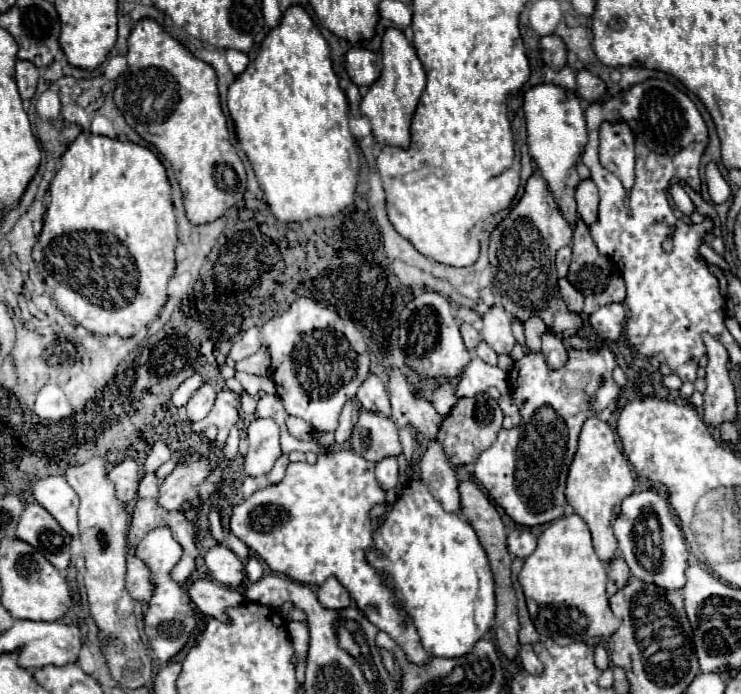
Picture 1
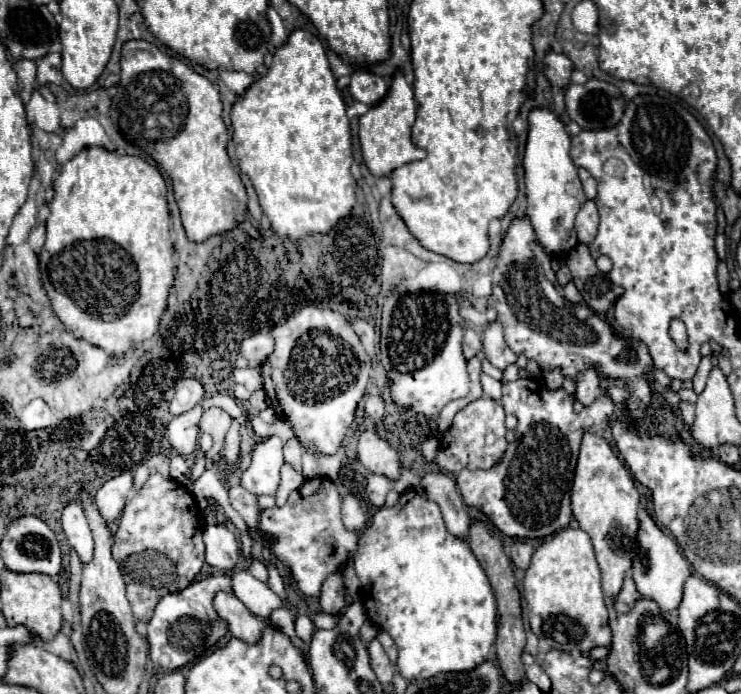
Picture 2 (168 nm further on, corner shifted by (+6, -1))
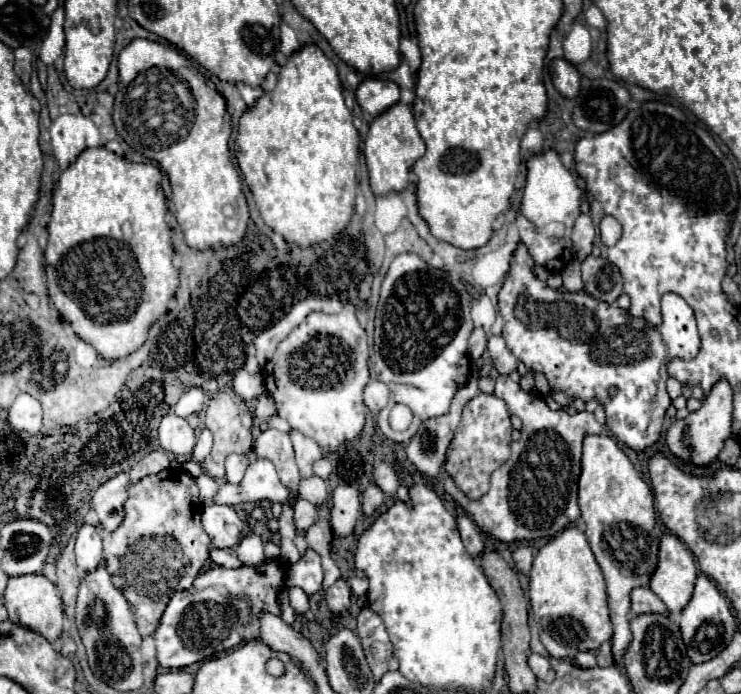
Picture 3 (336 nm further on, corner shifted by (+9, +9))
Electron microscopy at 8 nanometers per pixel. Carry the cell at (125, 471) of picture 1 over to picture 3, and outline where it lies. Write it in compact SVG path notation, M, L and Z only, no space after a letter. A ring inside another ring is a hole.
M120 473L96 489L92 497L92 507L98 513L104 531L114 531L118 529L118 525L122 525L126 517L124 503L128 497L128 483L128 475Z

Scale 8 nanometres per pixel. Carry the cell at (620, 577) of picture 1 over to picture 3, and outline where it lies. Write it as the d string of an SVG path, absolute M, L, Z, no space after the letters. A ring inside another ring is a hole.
M636 587L632 591L632 615L638 615L638 613L666 613L668 615L668 609L650 589Z

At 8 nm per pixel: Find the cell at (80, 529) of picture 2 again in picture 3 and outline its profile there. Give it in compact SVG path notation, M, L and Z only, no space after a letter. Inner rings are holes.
M82 525L76 537L76 563L80 573L90 573L102 563L102 539L94 525Z

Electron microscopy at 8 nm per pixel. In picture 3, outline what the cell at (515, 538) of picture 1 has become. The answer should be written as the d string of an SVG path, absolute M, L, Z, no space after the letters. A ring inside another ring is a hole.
M522 543L522 545L514 547L514 551L512 551L512 559L514 559L514 563L516 563L516 569L518 569L520 573L528 575L528 573L530 573L530 569L532 569L534 551L532 551L532 547L530 547L530 545Z

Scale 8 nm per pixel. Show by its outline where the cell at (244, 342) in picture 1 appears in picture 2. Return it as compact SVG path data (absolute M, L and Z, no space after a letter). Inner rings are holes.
M253 333L239 343L239 353L251 363L263 363L273 351L273 339L269 333Z

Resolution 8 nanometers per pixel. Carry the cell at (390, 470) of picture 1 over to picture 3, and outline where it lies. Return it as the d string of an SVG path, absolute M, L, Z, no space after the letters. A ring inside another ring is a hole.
M370 483L370 487L362 493L362 513L364 513L364 517L372 517L384 505L384 501L386 501L384 493L374 483Z

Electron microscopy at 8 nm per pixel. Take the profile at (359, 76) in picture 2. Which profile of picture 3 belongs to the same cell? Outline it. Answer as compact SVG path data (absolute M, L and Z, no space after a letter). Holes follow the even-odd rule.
M370 77L356 89L356 99L364 111L368 111L372 117L378 117L382 109L390 109L390 105L396 105L400 101L400 87L392 81Z

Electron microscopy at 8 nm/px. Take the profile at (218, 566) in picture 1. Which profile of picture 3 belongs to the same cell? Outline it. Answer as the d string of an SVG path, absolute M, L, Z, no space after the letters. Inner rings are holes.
M208 505L202 511L202 525L212 539L212 547L228 549L242 539L244 519L228 505Z

